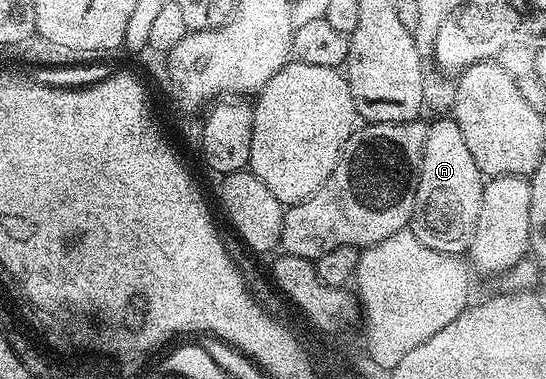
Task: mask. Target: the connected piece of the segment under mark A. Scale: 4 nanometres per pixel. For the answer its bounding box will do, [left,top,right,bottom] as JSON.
[410,118,486,256]

